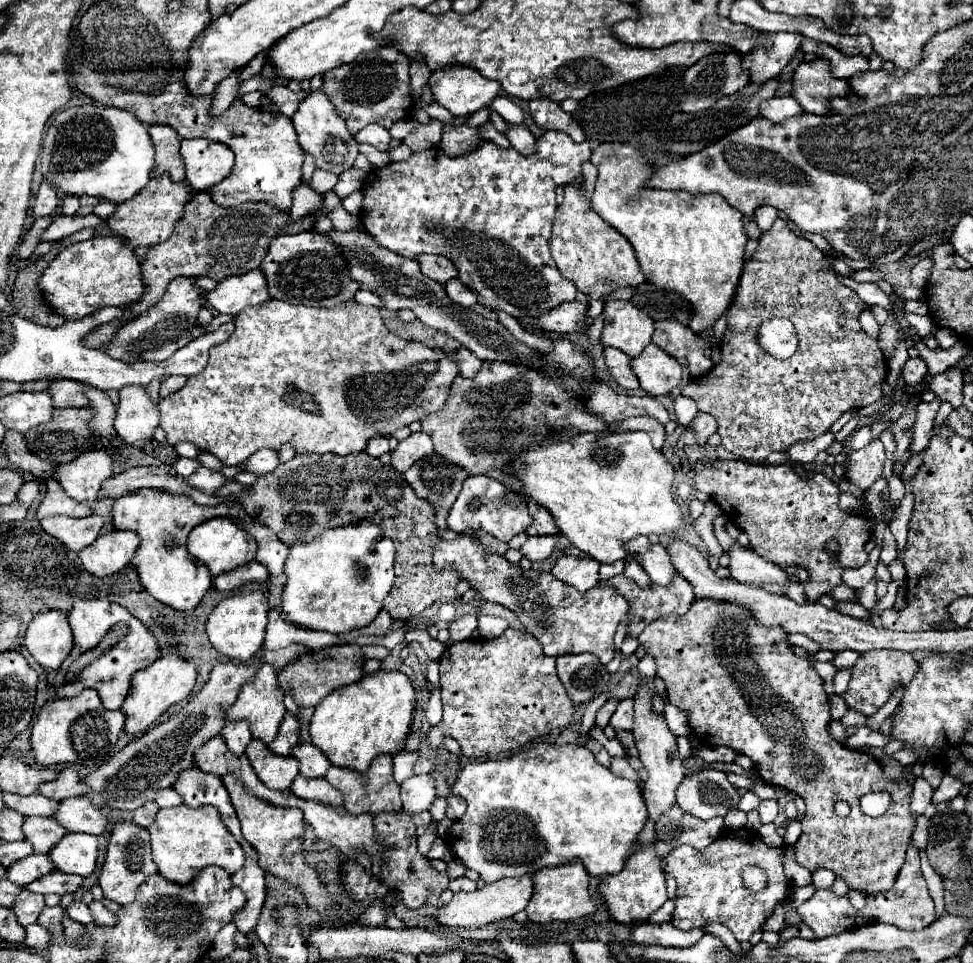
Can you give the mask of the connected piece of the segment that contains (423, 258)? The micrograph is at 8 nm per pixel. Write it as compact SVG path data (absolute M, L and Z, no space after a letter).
M419 255L417 261L421 265L421 271L429 279L433 279L437 283L447 283L449 279L457 277L457 269L447 257L441 257L441 255Z

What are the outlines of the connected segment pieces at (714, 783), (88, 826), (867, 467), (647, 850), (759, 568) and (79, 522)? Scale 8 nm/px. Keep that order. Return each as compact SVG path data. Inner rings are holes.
M705 769L685 777L677 789L679 807L699 819L711 819L715 815L725 817L737 811L739 799L739 789L735 789L725 773L717 769Z
M71 797L59 803L55 811L55 819L63 825L69 833L89 833L99 835L105 831L107 817L95 809L85 797Z
M875 439L865 449L849 453L845 475L863 489L869 489L883 475L883 461L885 447L879 439Z
M635 843L639 849L633 849L623 865L623 869L615 875L600 877L599 893L607 903L607 911L611 919L619 923L645 923L651 913L655 913L665 901L665 871L661 867L661 857L655 851L655 843Z
M731 547L731 577L741 583L751 585L775 585L781 589L781 595L789 597L797 605L809 605L809 599L803 591L801 581L793 581L785 569L759 557L753 551Z
M89 515L83 519L71 519L71 517L47 517L41 519L41 529L49 533L51 537L59 539L67 545L73 553L79 553L87 545L91 545L103 527L103 517Z

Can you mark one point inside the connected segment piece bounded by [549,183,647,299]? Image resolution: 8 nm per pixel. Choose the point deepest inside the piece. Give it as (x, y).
(598, 259)

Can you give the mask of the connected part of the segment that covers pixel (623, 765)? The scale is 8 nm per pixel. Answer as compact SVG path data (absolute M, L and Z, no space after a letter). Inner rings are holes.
M613 759L611 761L611 767L609 767L615 775L621 775L621 777L627 777L627 779L633 779L633 781L637 781L639 785L643 785L643 781L639 779L639 775L637 775L637 771L627 763L627 759Z

